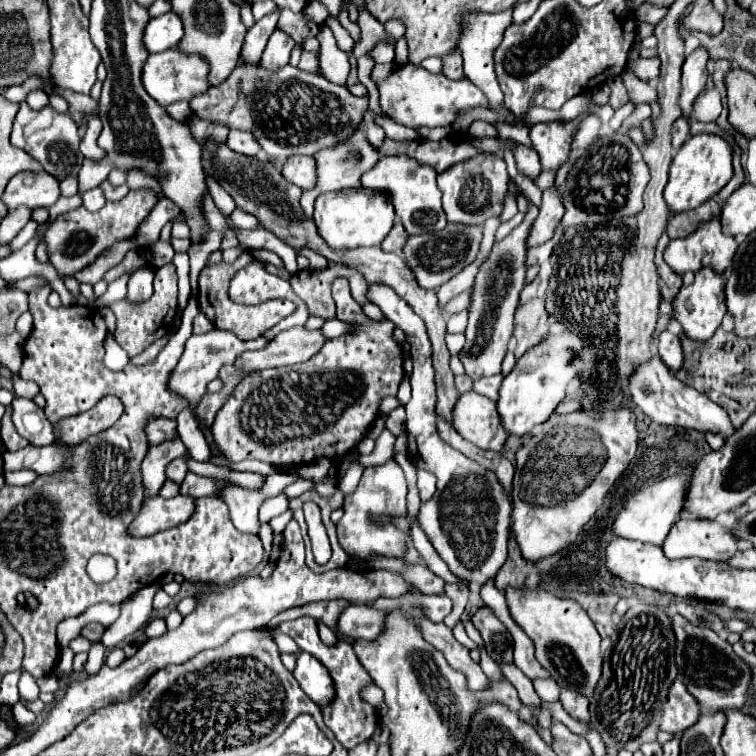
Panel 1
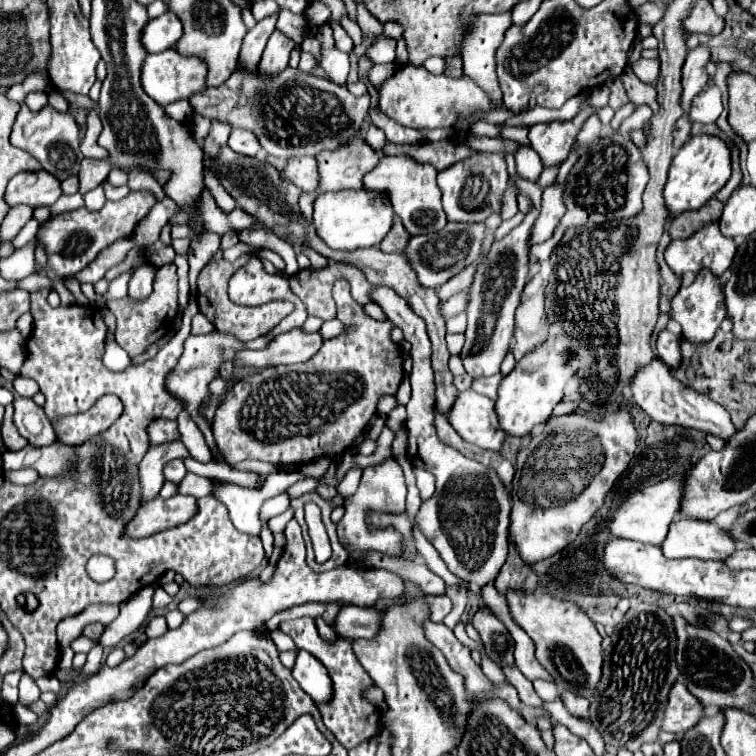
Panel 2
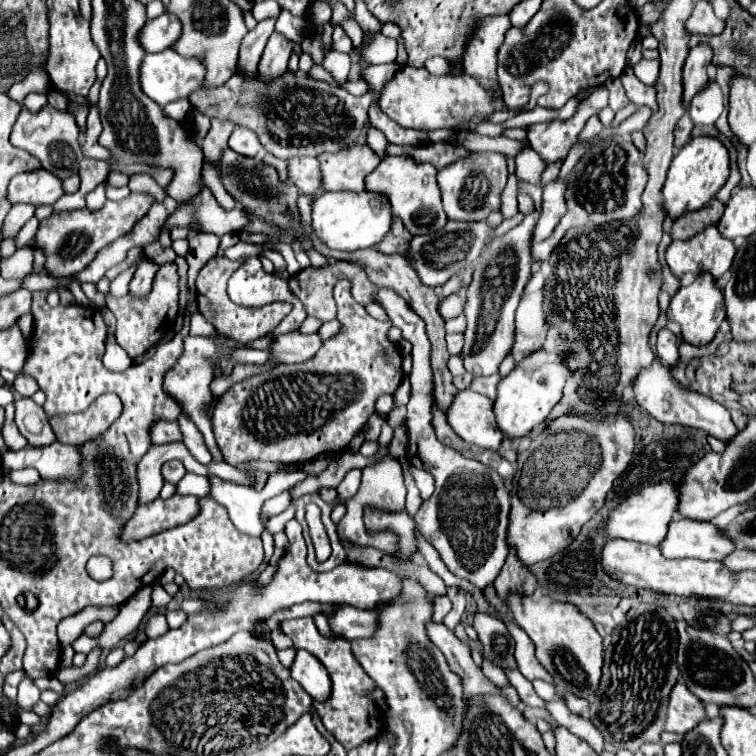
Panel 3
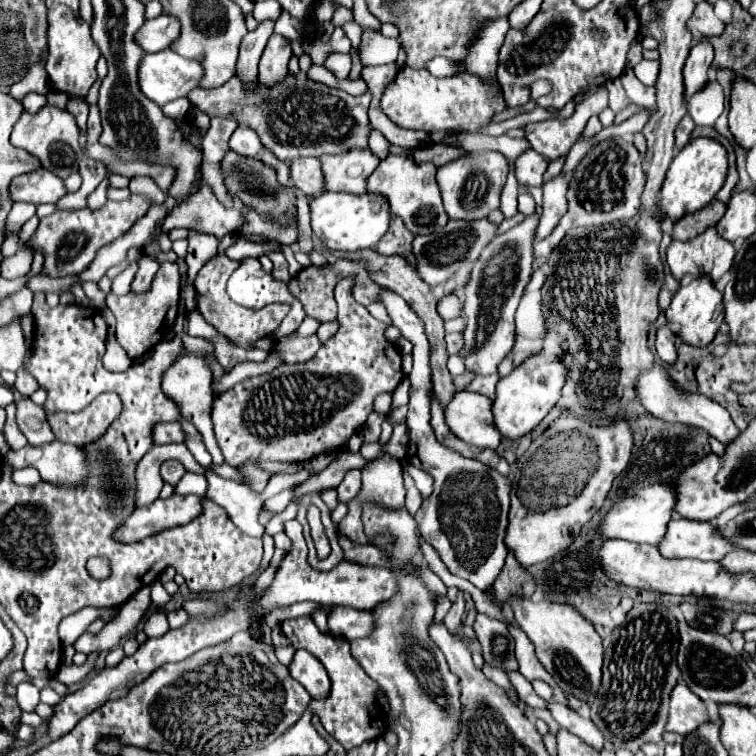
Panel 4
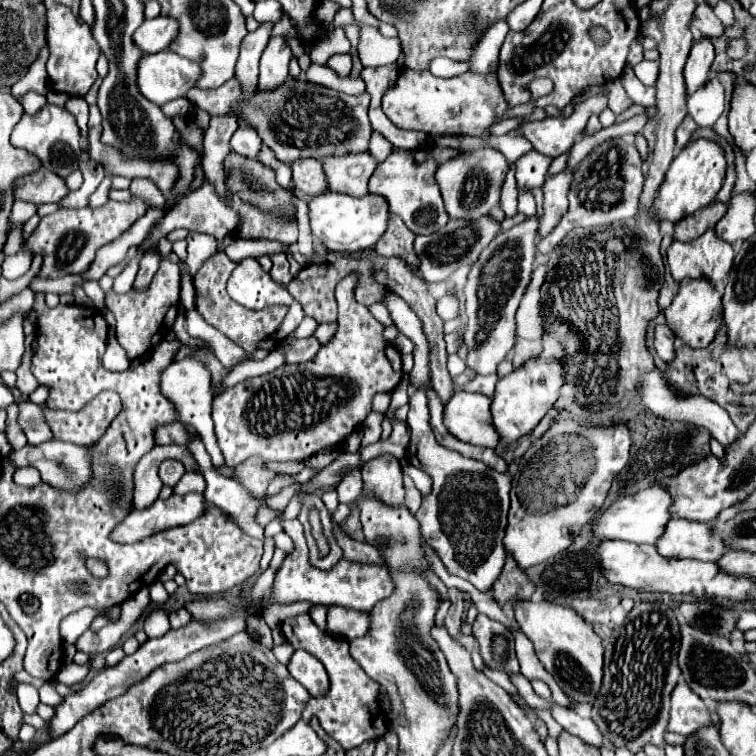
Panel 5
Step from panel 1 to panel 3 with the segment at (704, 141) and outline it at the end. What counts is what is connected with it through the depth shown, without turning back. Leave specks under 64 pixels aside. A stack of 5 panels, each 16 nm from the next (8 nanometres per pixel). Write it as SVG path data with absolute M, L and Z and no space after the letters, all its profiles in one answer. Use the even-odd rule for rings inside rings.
M698 136L692 138L672 160L664 188L662 188L662 208L670 220L676 220L684 212L700 210L708 204L716 192L724 186L728 178L728 150L716 138Z

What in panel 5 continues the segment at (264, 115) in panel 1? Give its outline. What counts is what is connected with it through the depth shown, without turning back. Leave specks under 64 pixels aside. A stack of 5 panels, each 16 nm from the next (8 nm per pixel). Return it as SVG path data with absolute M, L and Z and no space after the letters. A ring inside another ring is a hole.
M304 76L300 80L288 80L274 92L256 92L248 100L238 118L244 118L256 128L262 142L268 144L276 158L286 166L300 158L324 158L324 156L346 156L352 152L368 152L368 140L372 126L368 120L370 96L342 94L324 86L308 84ZM236 78L228 80L226 84L222 84L216 90L192 88L192 92L188 92L188 100L192 104L196 104L198 108L206 110L210 116L222 116L222 114L226 114L228 108L236 102L238 96L240 96L240 86L238 86Z

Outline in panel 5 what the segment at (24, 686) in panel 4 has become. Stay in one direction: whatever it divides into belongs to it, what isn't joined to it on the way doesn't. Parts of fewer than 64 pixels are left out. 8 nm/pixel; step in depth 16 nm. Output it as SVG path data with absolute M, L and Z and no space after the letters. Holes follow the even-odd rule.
M20 684L18 686L18 704L24 714L36 714L36 706L40 704L38 690L30 684Z

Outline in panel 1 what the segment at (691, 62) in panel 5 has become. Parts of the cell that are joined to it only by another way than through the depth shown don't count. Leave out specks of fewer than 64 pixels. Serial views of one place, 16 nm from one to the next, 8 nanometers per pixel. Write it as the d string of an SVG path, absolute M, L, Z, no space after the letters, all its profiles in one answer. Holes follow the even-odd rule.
M704 46L696 48L696 52L686 56L686 62L682 66L682 94L680 94L680 108L682 108L684 116L690 116L694 98L706 86L706 80L708 80L706 64L708 64L708 60L710 60L710 54Z

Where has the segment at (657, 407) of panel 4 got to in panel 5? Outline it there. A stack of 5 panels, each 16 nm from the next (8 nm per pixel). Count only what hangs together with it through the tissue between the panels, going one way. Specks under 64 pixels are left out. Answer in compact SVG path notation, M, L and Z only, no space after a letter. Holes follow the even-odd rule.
M658 368L648 372L644 378L642 378L642 388L640 388L640 396L642 396L642 404L644 408L652 410L654 414L666 418L666 420L678 420L678 422L688 422L688 424L696 424L696 426L702 426L706 430L710 430L710 434L724 446L724 450L728 450L738 438L740 438L740 432L738 428L732 424L728 412L724 412L724 408L720 408L718 404L710 402L708 398L704 396L688 396L688 398L680 398L676 396L670 386L666 384L664 376L660 376Z

